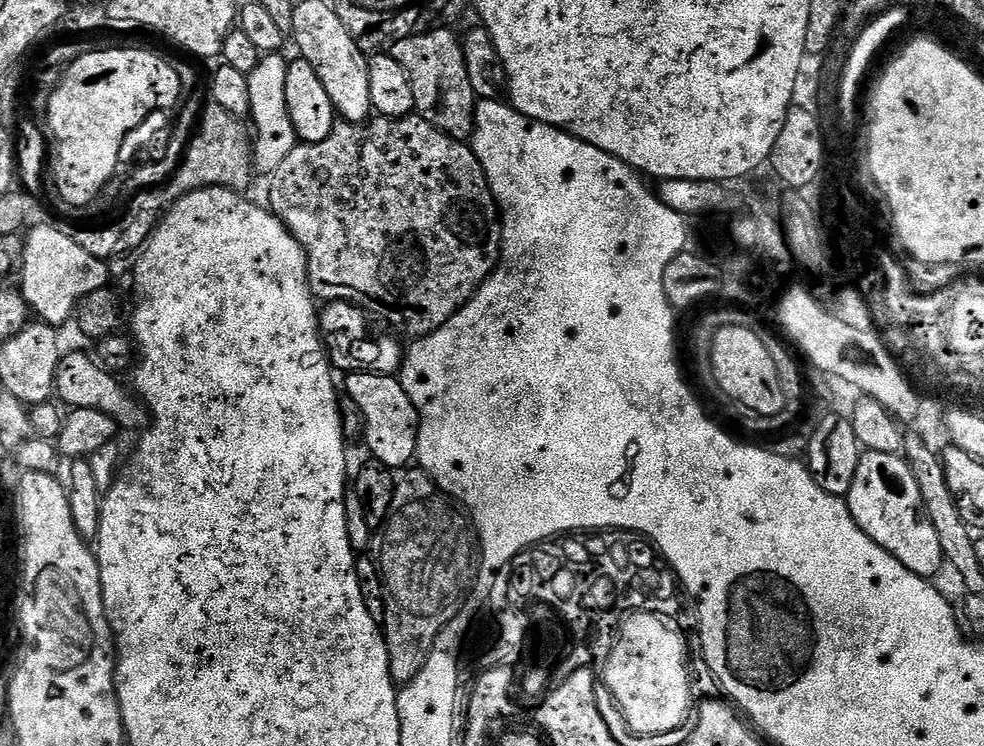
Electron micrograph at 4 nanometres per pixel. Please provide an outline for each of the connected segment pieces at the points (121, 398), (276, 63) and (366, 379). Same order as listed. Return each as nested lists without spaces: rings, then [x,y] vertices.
[[[72,352],[69,356],[68,353],[61,355],[60,365],[56,371],[55,395],[59,397],[69,409],[89,408],[90,410],[102,410],[108,416],[113,416],[121,429],[147,429],[150,424],[150,413],[148,409],[144,407],[143,403],[141,403],[129,389],[128,393],[127,390],[103,368],[103,366],[105,367],[103,363],[97,362],[91,355],[89,356],[90,357],[84,352]]]
[[[280,54],[261,55],[258,66],[247,76],[250,86],[250,124],[252,120],[251,127],[254,129],[252,162],[257,173],[270,174],[278,170],[278,166],[282,166],[283,160],[298,143],[294,122],[290,122],[290,110],[286,106],[286,74],[289,61],[282,57]]]
[[[353,372],[347,379],[348,396],[364,415],[364,440],[372,451],[371,459],[393,470],[407,469],[416,459],[420,419],[399,379],[375,372]]]

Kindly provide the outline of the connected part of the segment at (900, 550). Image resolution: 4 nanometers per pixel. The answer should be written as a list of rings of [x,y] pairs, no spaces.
[[[865,451],[858,462],[858,474],[854,474],[854,486],[850,486],[846,503],[856,525],[874,543],[898,558],[906,570],[925,578],[939,574],[946,561],[942,544],[924,508],[918,481],[903,455]]]

